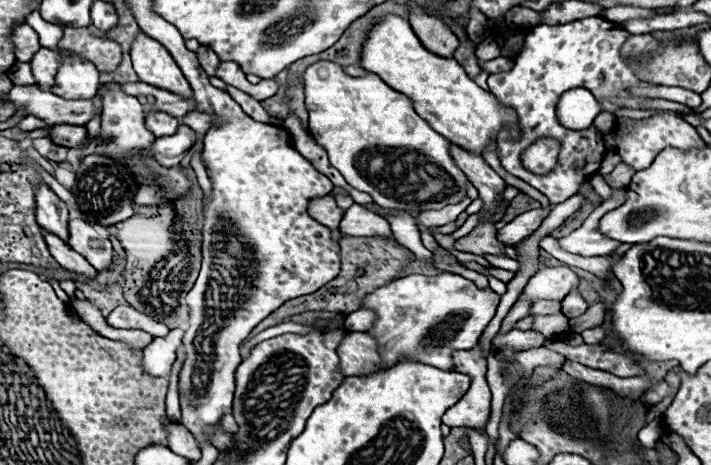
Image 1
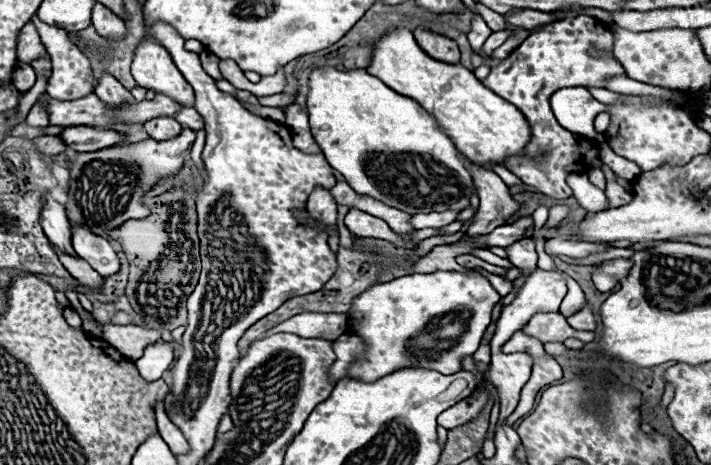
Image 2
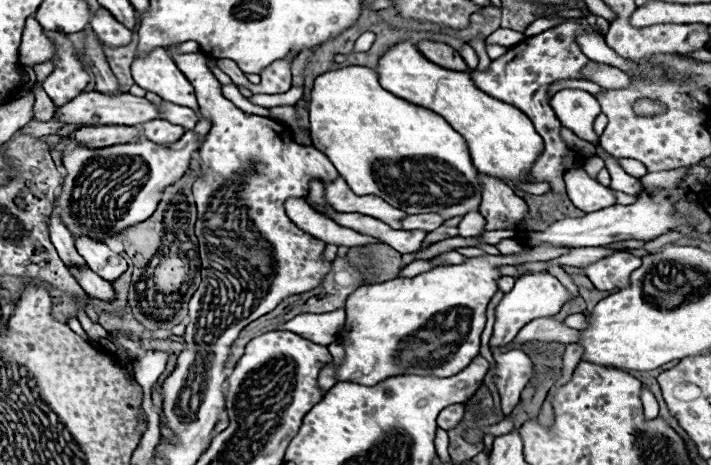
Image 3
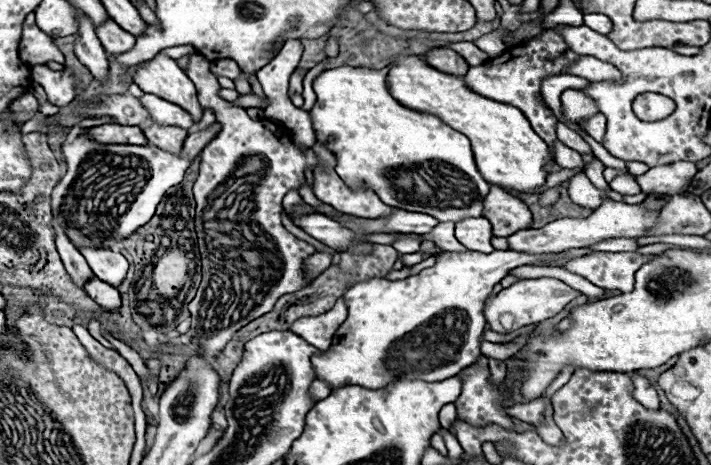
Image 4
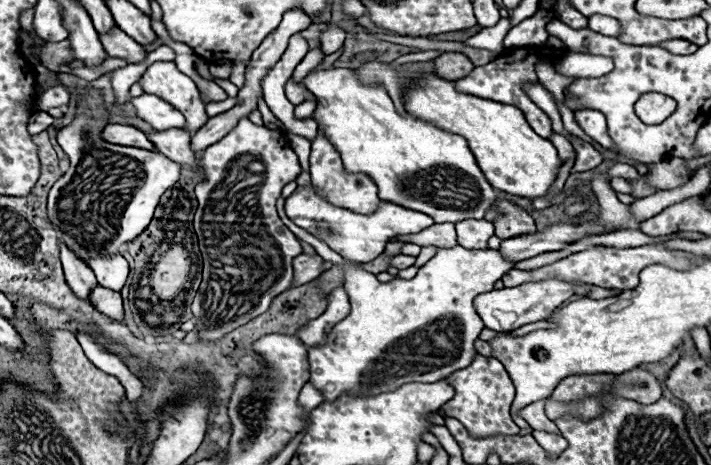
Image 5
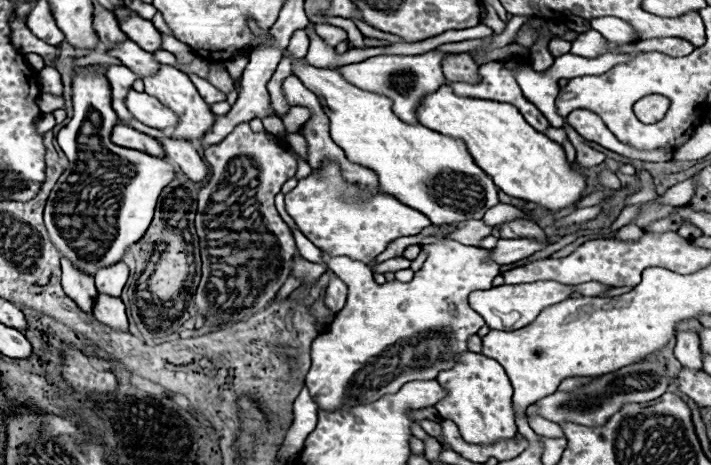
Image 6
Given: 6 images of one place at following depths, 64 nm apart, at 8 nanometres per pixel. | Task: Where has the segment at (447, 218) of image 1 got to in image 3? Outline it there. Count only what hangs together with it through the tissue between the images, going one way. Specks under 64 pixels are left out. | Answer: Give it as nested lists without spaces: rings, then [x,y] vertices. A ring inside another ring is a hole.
[[[410,214],[402,220],[402,230],[426,230],[432,232],[440,228],[446,222],[446,218],[440,218],[440,214]]]

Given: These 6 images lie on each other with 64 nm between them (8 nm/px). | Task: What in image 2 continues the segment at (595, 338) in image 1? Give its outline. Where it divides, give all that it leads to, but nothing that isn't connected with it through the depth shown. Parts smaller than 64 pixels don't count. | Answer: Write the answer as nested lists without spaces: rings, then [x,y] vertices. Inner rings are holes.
[[[546,312],[546,314],[536,314],[530,318],[530,322],[524,326],[524,332],[528,336],[540,338],[542,342],[564,342],[566,338],[578,338],[584,344],[594,342],[596,332],[576,332],[574,328],[568,326],[566,318],[560,312]]]

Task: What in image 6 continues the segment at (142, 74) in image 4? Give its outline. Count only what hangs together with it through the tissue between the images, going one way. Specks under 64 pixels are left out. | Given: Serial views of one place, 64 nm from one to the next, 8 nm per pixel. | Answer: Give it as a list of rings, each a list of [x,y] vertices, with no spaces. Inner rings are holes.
[[[162,64],[162,66],[156,70],[156,74],[150,74],[150,76],[146,76],[146,78],[142,78],[142,80],[144,80],[144,84],[146,84],[146,94],[156,96],[164,106],[172,108],[172,110],[178,114],[180,122],[178,122],[178,126],[174,126],[174,128],[170,130],[170,134],[172,134],[174,138],[186,138],[186,140],[198,142],[198,140],[200,140],[200,134],[204,134],[204,130],[208,130],[208,128],[212,126],[214,114],[210,112],[210,106],[200,98],[198,90],[196,90],[196,86],[190,82],[188,74],[180,72],[178,68],[174,68],[174,66],[170,66],[170,64]]]

